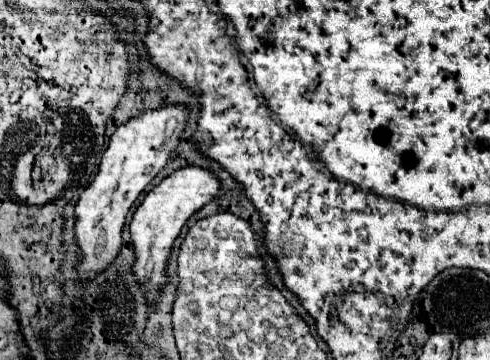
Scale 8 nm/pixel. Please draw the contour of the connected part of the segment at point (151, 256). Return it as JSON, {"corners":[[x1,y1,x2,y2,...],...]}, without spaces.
{"corners":[[195,164,183,166,175,170,173,174,169,174,165,180,161,180,161,184,157,184,135,210,131,226,129,226,131,240,135,246,133,272,137,280,141,282,141,288,149,302,157,298,159,288,167,282,165,266,167,266,173,240,179,236,179,230,183,228,183,224,189,220,191,214,201,210,205,204,213,202,219,190,221,190,221,180,215,176,215,172,195,166]]}

